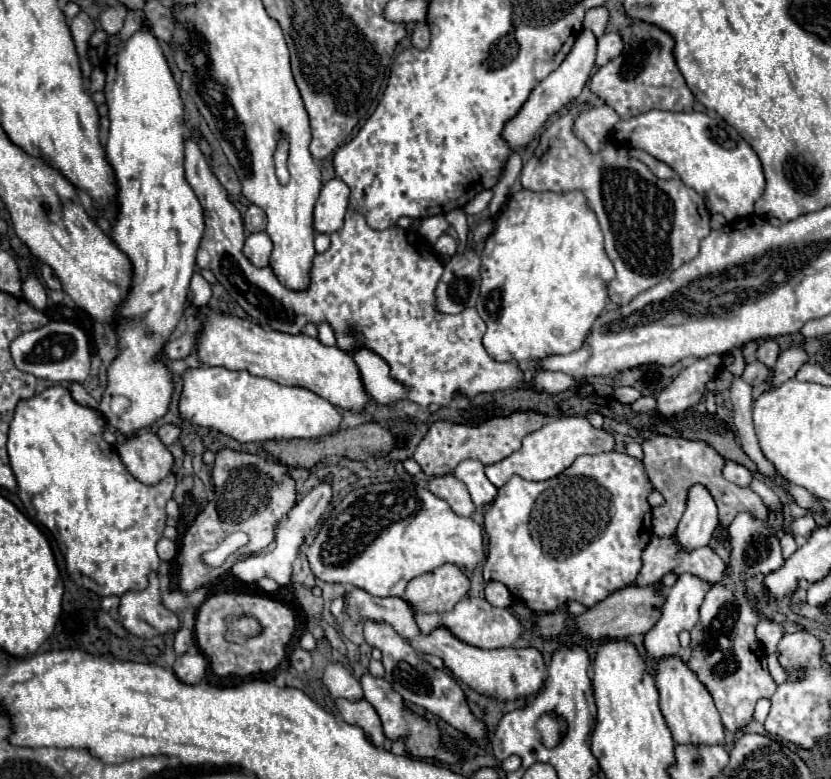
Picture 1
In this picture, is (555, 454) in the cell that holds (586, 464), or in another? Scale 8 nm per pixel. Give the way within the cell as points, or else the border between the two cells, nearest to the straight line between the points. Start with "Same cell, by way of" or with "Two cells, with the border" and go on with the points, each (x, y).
Two cells, with the border (508, 482), (515, 475), (527, 481), (546, 481), (565, 471), (581, 455), (599, 454), (614, 451), (618, 448)

